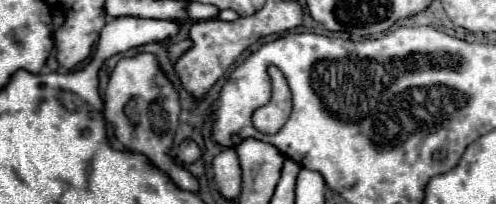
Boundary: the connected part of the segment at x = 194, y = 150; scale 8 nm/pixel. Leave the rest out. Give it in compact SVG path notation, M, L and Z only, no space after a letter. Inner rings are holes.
M184 140L180 146L178 146L178 160L184 162L184 164L192 164L200 158L200 148L194 140Z

